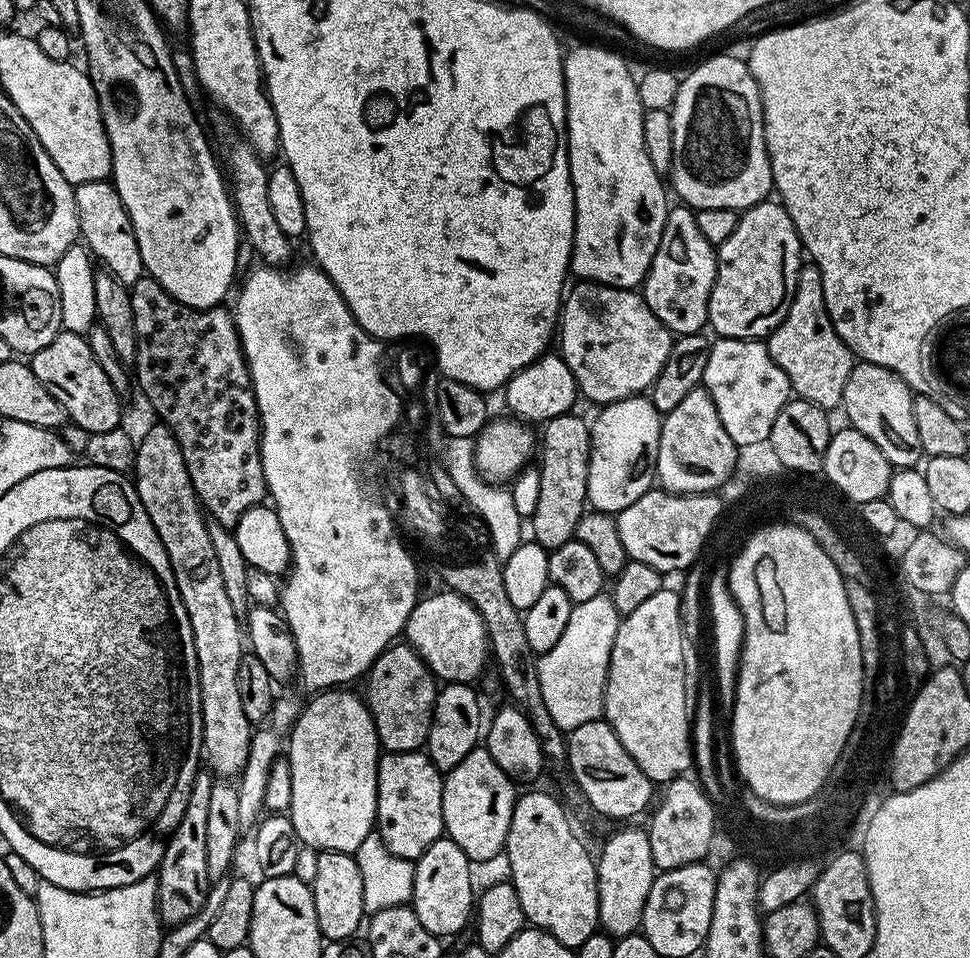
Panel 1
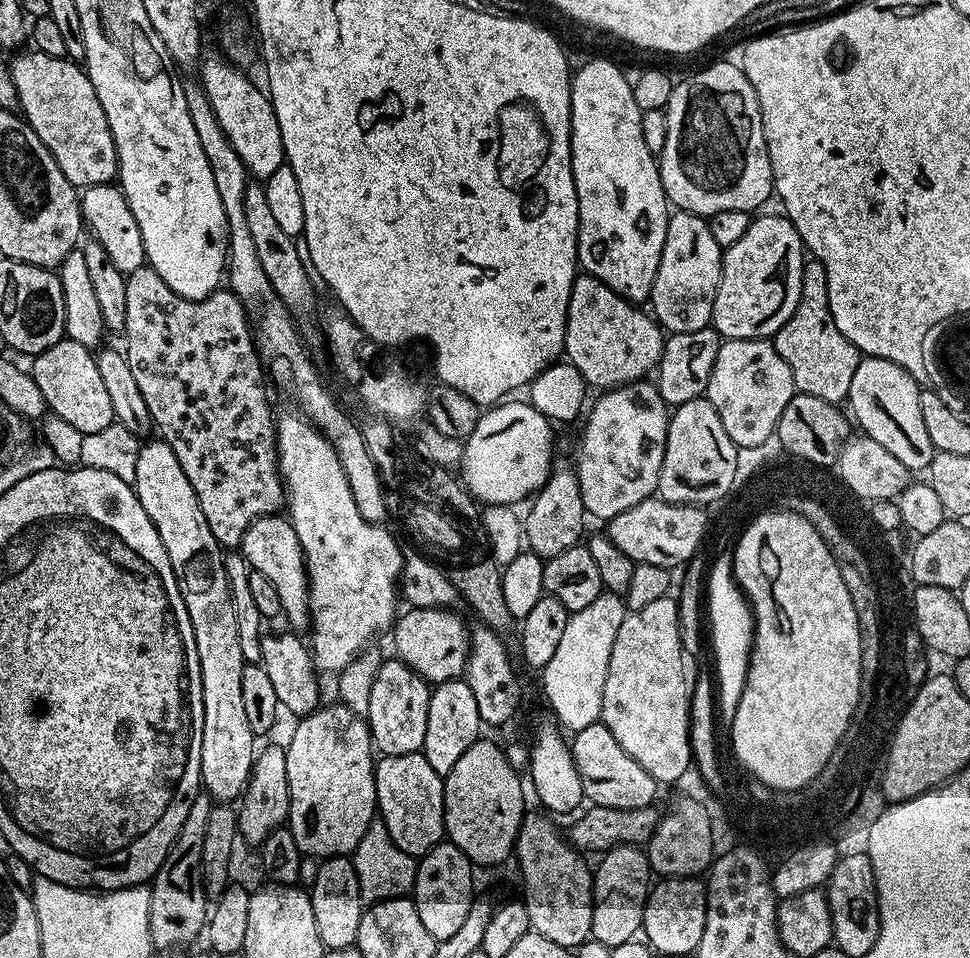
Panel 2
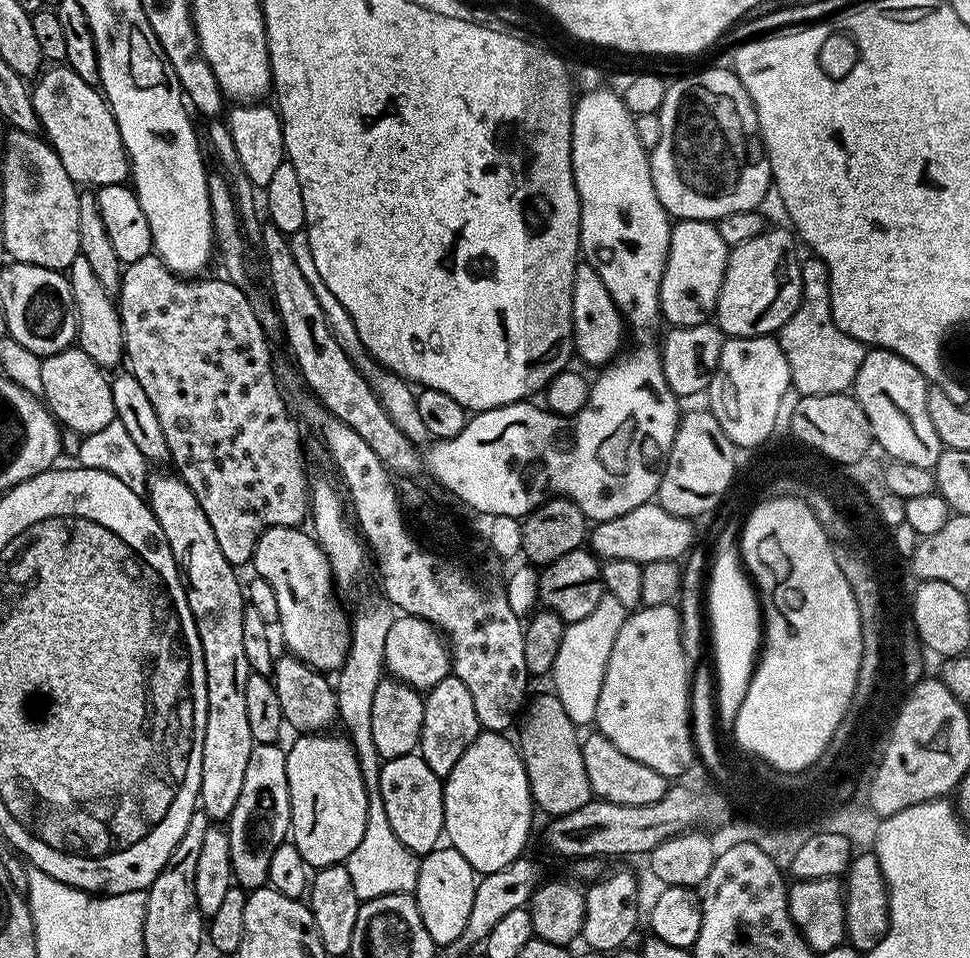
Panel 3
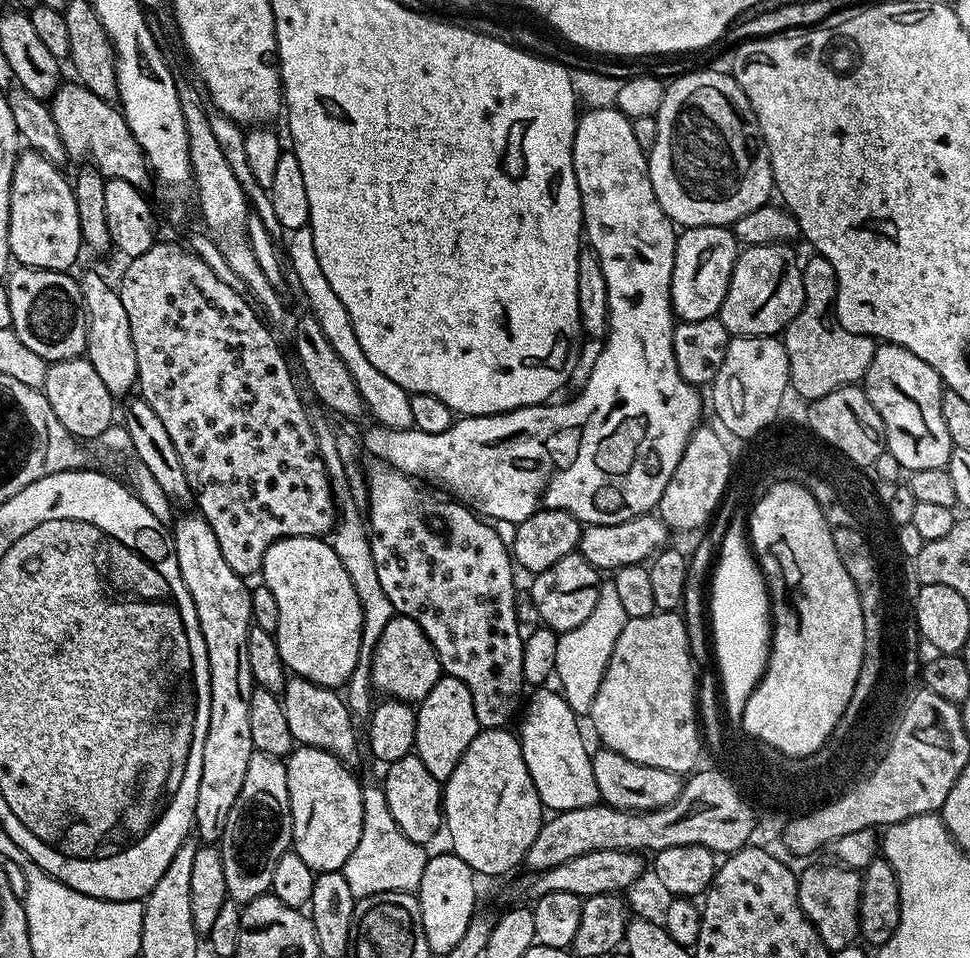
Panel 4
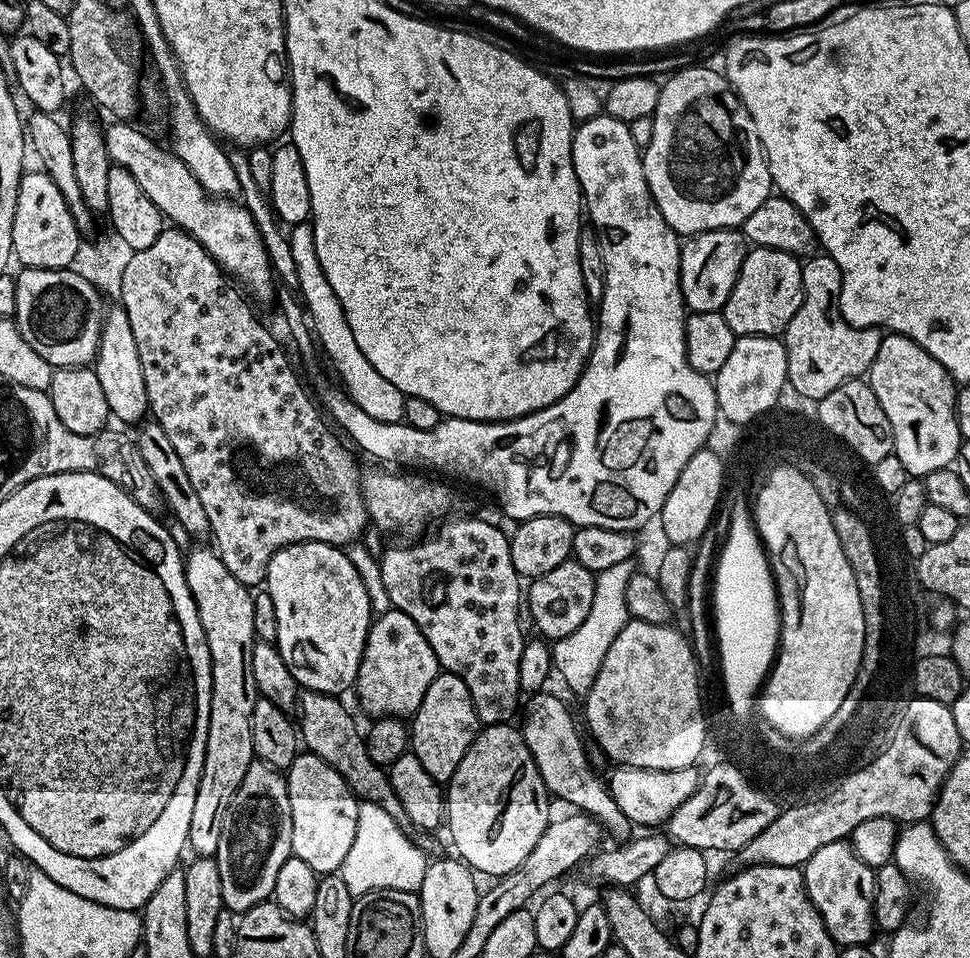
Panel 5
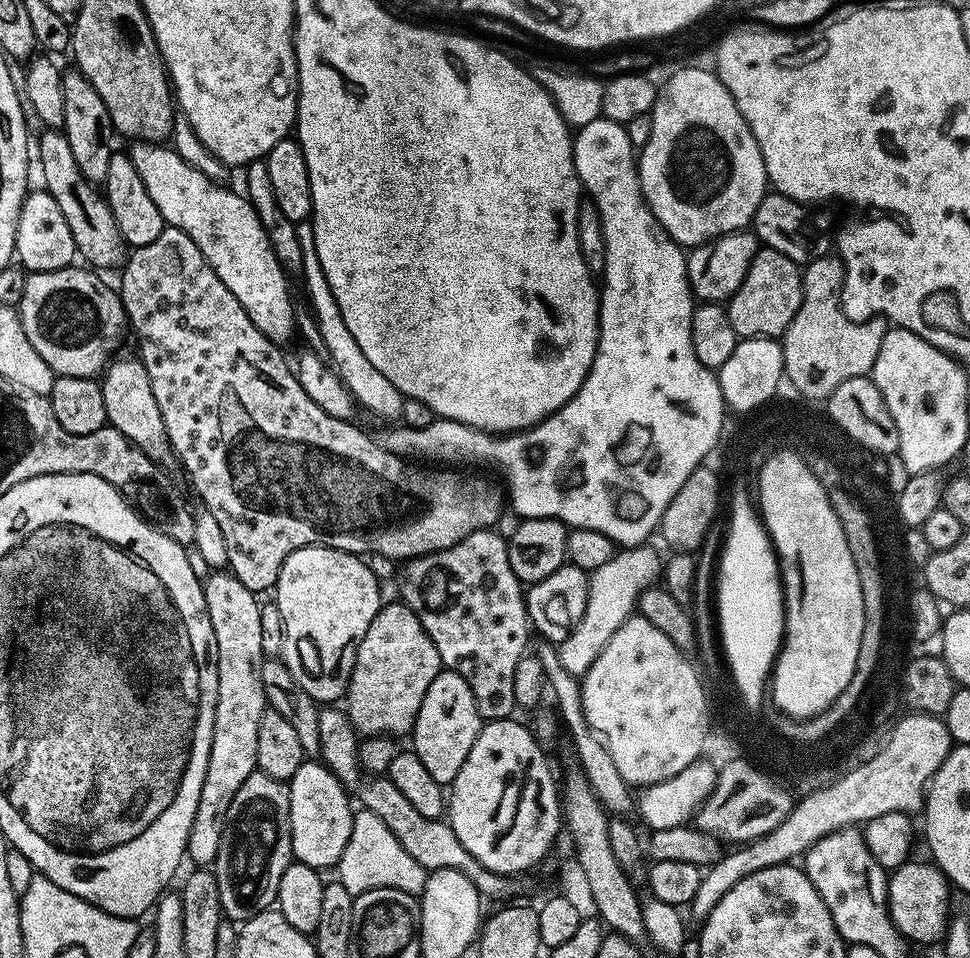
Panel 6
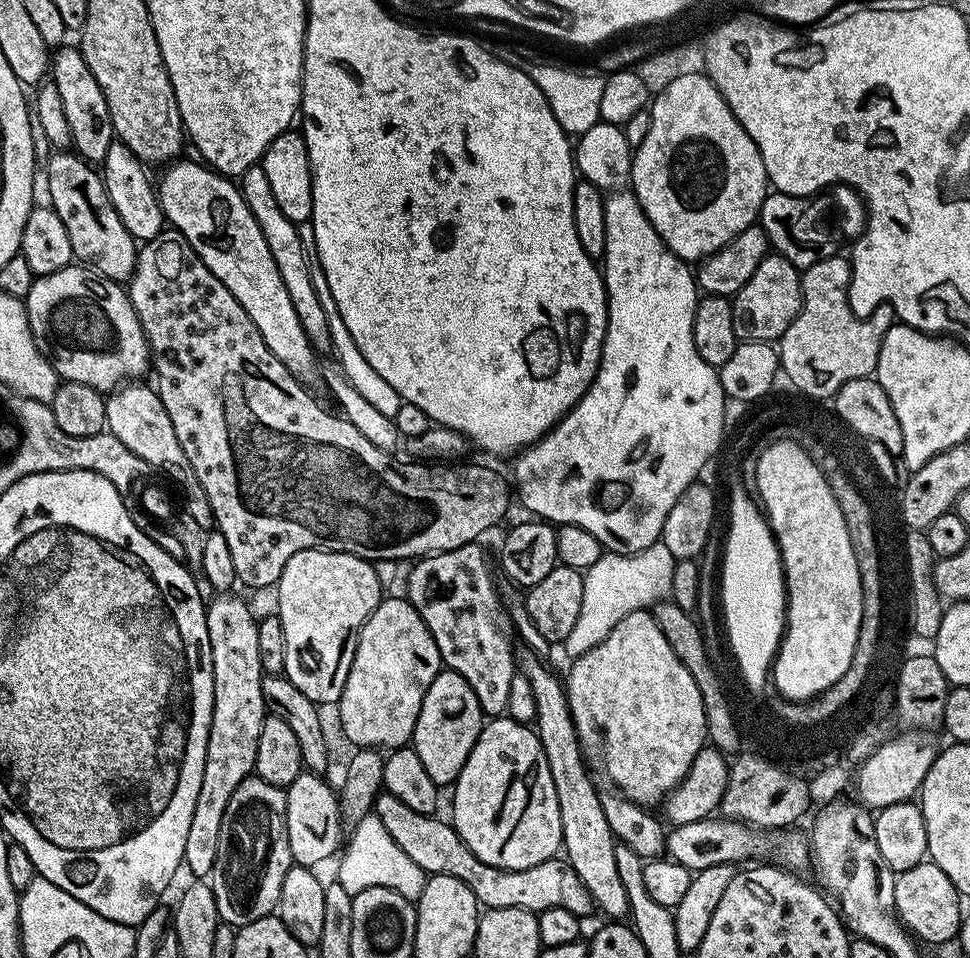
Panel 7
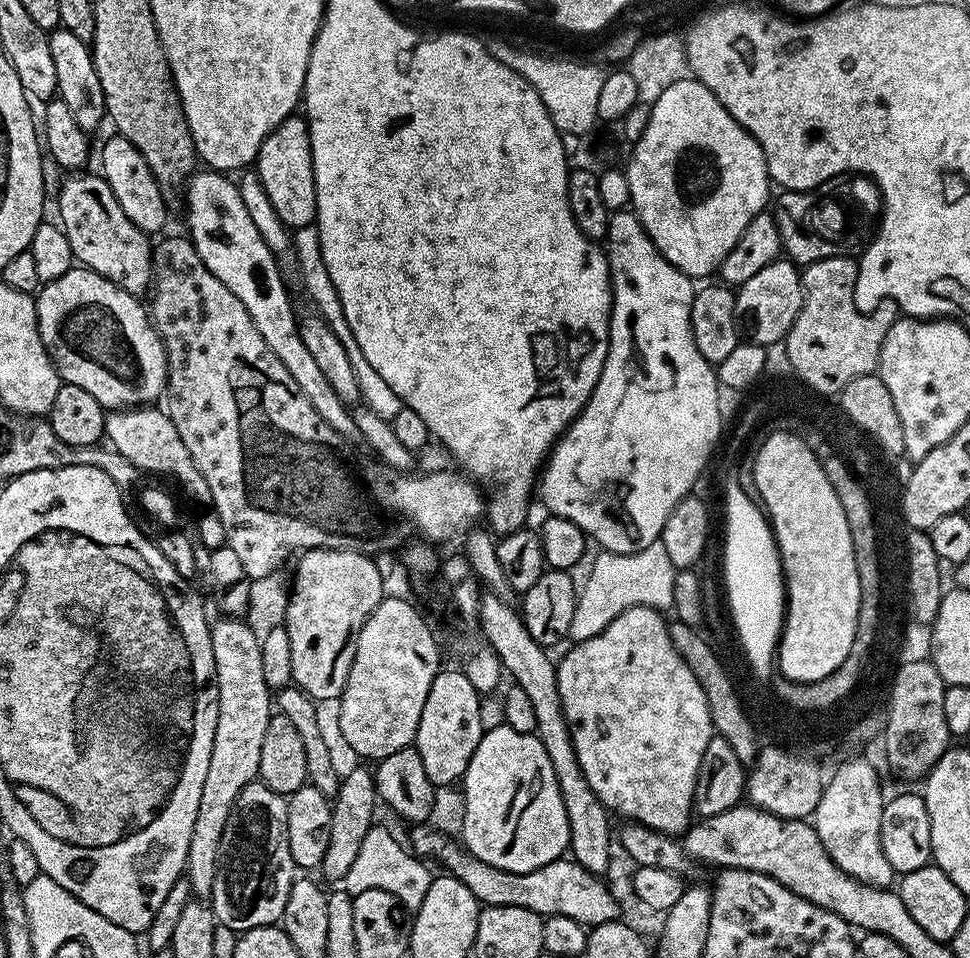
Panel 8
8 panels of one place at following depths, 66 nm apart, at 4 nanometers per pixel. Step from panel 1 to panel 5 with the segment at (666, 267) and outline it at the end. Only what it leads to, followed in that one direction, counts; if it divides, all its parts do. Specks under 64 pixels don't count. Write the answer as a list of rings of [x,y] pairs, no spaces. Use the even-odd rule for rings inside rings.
[[[719,228],[687,237],[680,245],[680,285],[685,309],[689,313],[721,311],[724,303],[730,298],[730,290],[734,290],[734,282],[738,282],[742,262],[747,258],[749,251],[750,245],[744,239],[743,231],[735,228]]]

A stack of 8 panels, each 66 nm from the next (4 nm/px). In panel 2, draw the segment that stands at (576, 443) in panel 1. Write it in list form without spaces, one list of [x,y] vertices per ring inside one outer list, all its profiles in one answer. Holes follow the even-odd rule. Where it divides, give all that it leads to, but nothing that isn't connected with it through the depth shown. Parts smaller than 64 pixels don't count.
[[[557,467],[539,492],[531,497],[531,504],[532,509],[529,510],[528,517],[525,515],[522,520],[527,551],[541,558],[547,558],[554,554],[562,554],[562,550],[570,550],[574,545],[581,543],[585,535],[586,513],[575,471],[568,469],[567,472],[566,469]]]

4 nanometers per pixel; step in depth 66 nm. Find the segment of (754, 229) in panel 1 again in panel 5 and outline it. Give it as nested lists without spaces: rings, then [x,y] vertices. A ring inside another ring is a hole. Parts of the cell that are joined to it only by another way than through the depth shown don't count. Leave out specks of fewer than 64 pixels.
[[[753,247],[749,251],[747,258],[742,262],[742,270],[738,274],[738,282],[734,282],[734,290],[730,290],[730,298],[722,309],[726,322],[730,322],[730,330],[734,330],[737,336],[774,336],[779,337],[784,329],[788,327],[790,318],[794,318],[794,314],[798,310],[798,306],[802,306],[802,298],[804,297],[804,287],[802,286],[802,274],[800,269],[801,261],[797,257],[786,254],[782,250],[774,250],[773,248],[758,248]]]

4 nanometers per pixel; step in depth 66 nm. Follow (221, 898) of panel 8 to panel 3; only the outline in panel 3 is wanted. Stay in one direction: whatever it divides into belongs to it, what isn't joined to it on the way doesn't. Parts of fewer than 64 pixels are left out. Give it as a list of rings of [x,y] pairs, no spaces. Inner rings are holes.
[[[253,743],[250,759],[246,761],[246,778],[242,782],[242,794],[238,794],[238,806],[228,816],[226,831],[230,838],[230,862],[235,883],[245,890],[265,887],[270,858],[274,850],[282,846],[289,839],[292,830],[292,807],[290,806],[290,790],[286,778],[286,752],[279,743]]]

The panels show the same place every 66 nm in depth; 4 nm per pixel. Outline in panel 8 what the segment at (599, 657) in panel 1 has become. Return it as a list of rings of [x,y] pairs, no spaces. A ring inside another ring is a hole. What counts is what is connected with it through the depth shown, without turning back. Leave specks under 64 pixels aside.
[[[654,543],[638,550],[634,554],[614,554],[597,551],[596,561],[588,572],[584,584],[579,585],[574,619],[570,622],[567,639],[579,642],[586,638],[594,638],[594,634],[602,634],[618,614],[631,608],[671,609],[674,602],[674,578],[678,571],[670,562],[670,554],[666,554],[666,546]]]

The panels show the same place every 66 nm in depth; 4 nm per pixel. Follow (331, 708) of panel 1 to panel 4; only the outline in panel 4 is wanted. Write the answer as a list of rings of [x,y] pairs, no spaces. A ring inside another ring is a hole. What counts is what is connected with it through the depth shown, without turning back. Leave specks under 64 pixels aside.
[[[297,747],[287,757],[288,793],[290,794],[290,810],[292,811],[292,848],[310,866],[312,871],[338,872],[343,869],[346,858],[354,854],[354,846],[358,846],[358,838],[362,838],[362,788],[361,781],[351,772],[349,765],[334,754],[317,748]]]

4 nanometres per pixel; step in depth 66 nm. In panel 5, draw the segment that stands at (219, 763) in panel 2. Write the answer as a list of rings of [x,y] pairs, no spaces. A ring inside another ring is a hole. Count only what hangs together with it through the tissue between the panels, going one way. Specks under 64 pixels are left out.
[[[212,546],[193,547],[187,553],[184,573],[210,646],[212,663],[212,697],[206,709],[204,765],[198,794],[194,794],[194,810],[190,813],[187,847],[191,851],[193,848],[196,856],[215,857],[230,802],[242,786],[242,778],[246,778],[246,770],[254,759],[250,738],[250,714],[254,714],[258,699],[254,670],[250,666],[257,642],[252,605],[254,596],[249,585],[238,582],[238,578],[226,570],[220,553]]]

